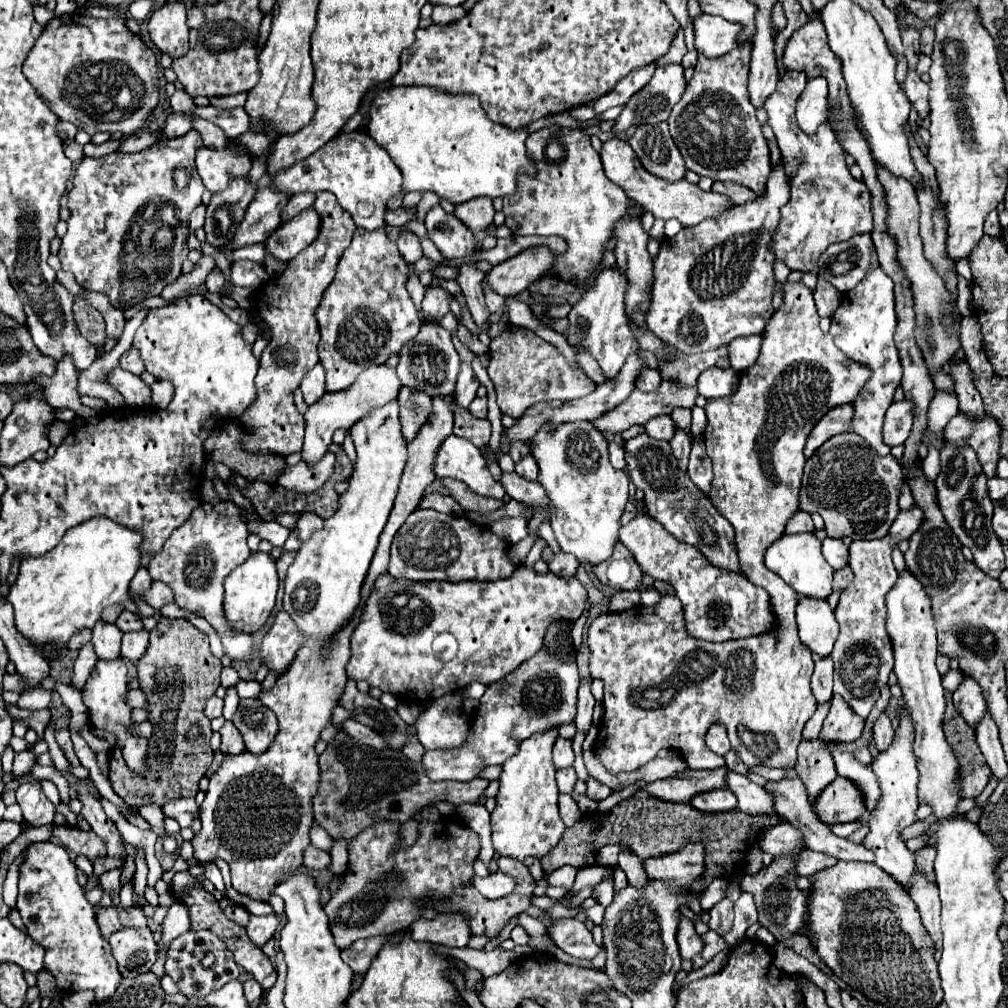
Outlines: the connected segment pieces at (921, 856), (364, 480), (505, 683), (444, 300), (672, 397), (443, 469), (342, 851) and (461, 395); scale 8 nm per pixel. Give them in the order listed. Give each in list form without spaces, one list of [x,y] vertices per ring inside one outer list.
[[[923,847],[923,849],[919,849],[917,853],[915,853],[915,859],[917,859],[917,863],[919,863],[919,867],[923,867],[925,869],[925,873],[927,873],[927,877],[929,879],[935,879],[933,877],[933,859],[935,859],[935,847]]]
[[[397,399],[357,421],[351,435],[357,449],[357,463],[349,479],[349,489],[341,495],[339,509],[325,521],[325,527],[301,545],[295,563],[289,567],[285,577],[283,609],[297,623],[303,643],[315,639],[321,645],[329,645],[337,631],[341,631],[359,609],[361,587],[405,467],[407,451],[399,425]]]
[[[543,645],[539,653],[533,655],[533,659],[525,661],[521,667],[517,667],[517,671],[509,673],[499,685],[493,683],[487,687],[485,695],[479,701],[479,709],[475,711],[467,741],[461,747],[425,751],[425,773],[433,781],[471,781],[479,777],[485,767],[503,765],[519,751],[519,745],[525,737],[559,729],[561,725],[575,721],[577,687],[579,673],[575,655],[571,653],[569,659],[563,661],[555,653],[551,653],[547,645]]]
[[[427,285],[427,287],[425,287],[425,299],[423,299],[423,311],[427,313],[427,317],[443,317],[445,313],[451,313],[451,309],[449,309],[451,297],[455,297],[455,295],[449,295],[449,291],[445,291],[443,287]]]
[[[669,379],[669,381],[663,381],[661,387],[659,387],[655,393],[633,391],[633,395],[629,395],[629,397],[625,399],[625,403],[617,405],[613,411],[609,411],[609,413],[605,413],[603,417],[595,419],[593,425],[595,425],[599,431],[603,431],[603,433],[607,433],[607,431],[611,431],[611,433],[625,431],[625,429],[629,429],[629,427],[635,425],[635,423],[645,425],[645,423],[647,423],[649,419],[653,419],[653,417],[669,415],[669,413],[671,413],[673,409],[677,409],[677,407],[695,407],[697,395],[699,395],[699,393],[697,393],[697,385],[687,387],[687,385],[681,385],[677,379]]]
[[[449,435],[449,439],[441,443],[433,471],[437,477],[453,477],[467,483],[477,495],[493,499],[503,499],[505,495],[503,487],[491,477],[481,451],[471,441],[457,435]]]
[[[343,837],[337,839],[337,843],[333,845],[331,861],[333,861],[333,865],[331,865],[333,873],[341,873],[345,869],[345,865],[347,865],[347,841]]]
[[[461,363],[461,373],[457,379],[457,389],[455,389],[455,403],[463,409],[469,409],[471,401],[475,399],[477,387],[479,387],[479,381],[477,381],[471,365]]]

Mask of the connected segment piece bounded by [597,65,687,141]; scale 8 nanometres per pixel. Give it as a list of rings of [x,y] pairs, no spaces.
[[[665,65],[665,67],[657,67],[655,69],[655,73],[653,73],[653,77],[651,77],[651,81],[641,89],[641,91],[637,91],[631,99],[629,99],[629,103],[623,107],[623,113],[617,117],[617,121],[615,121],[615,129],[613,129],[613,133],[601,133],[601,131],[597,131],[597,135],[605,141],[605,139],[609,139],[609,137],[615,137],[619,131],[625,131],[627,127],[631,127],[631,125],[641,125],[641,123],[661,123],[661,121],[665,121],[667,117],[669,117],[669,113],[671,113],[671,109],[673,109],[673,105],[681,99],[681,95],[683,95],[683,91],[685,91],[685,85],[687,85],[687,81],[685,81],[685,75],[683,75],[683,65]]]

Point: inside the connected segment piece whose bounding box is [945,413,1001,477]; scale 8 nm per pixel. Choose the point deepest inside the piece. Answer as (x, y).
(983, 435)

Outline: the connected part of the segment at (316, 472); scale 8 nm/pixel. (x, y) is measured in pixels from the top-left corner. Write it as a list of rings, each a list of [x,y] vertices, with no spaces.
[[[327,453],[315,467],[299,461],[295,467],[285,467],[283,475],[279,477],[279,485],[285,489],[293,489],[297,493],[313,493],[325,485],[325,481],[333,475],[335,455]]]

